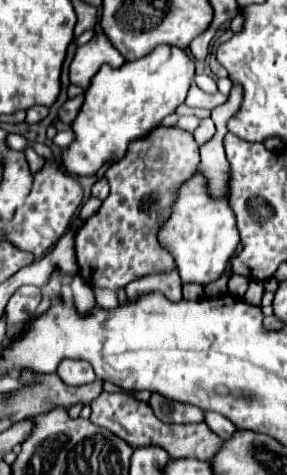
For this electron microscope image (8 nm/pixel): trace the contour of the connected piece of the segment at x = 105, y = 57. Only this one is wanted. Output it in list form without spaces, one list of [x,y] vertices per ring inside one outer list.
[[[96,32],[88,44],[78,46],[76,56],[70,64],[70,82],[86,90],[102,64],[118,68],[124,64],[124,58],[122,54],[118,54],[118,50],[114,50],[114,46],[108,42],[108,38],[102,32]]]

